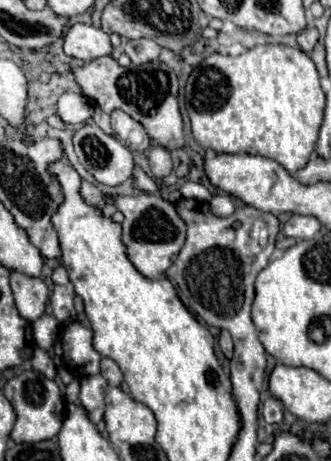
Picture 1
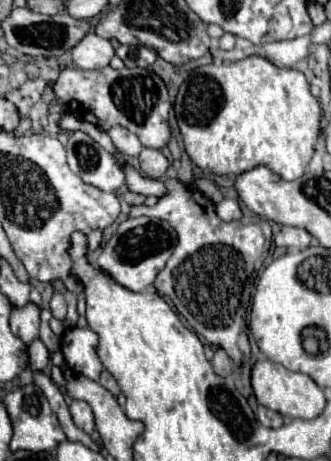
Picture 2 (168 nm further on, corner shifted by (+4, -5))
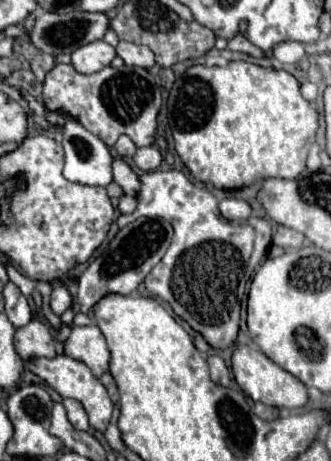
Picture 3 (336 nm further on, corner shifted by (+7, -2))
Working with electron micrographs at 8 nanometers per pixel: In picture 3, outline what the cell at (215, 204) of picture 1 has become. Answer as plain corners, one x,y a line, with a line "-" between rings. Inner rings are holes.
225,197
223,201
219,201
219,211
229,221
243,221
251,215
249,203
243,199
235,199
235,197

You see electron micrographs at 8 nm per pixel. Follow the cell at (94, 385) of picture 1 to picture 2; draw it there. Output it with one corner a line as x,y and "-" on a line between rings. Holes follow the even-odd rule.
72,400
70,404
70,414
72,414
72,420
74,424
84,430
86,434
92,434
94,432
94,414
90,410
90,406
82,400

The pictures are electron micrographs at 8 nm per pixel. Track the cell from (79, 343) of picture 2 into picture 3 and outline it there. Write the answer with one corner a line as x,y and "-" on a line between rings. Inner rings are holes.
97,325
71,327
71,335
65,341
65,353
85,363
95,377
101,377
109,369
109,349

